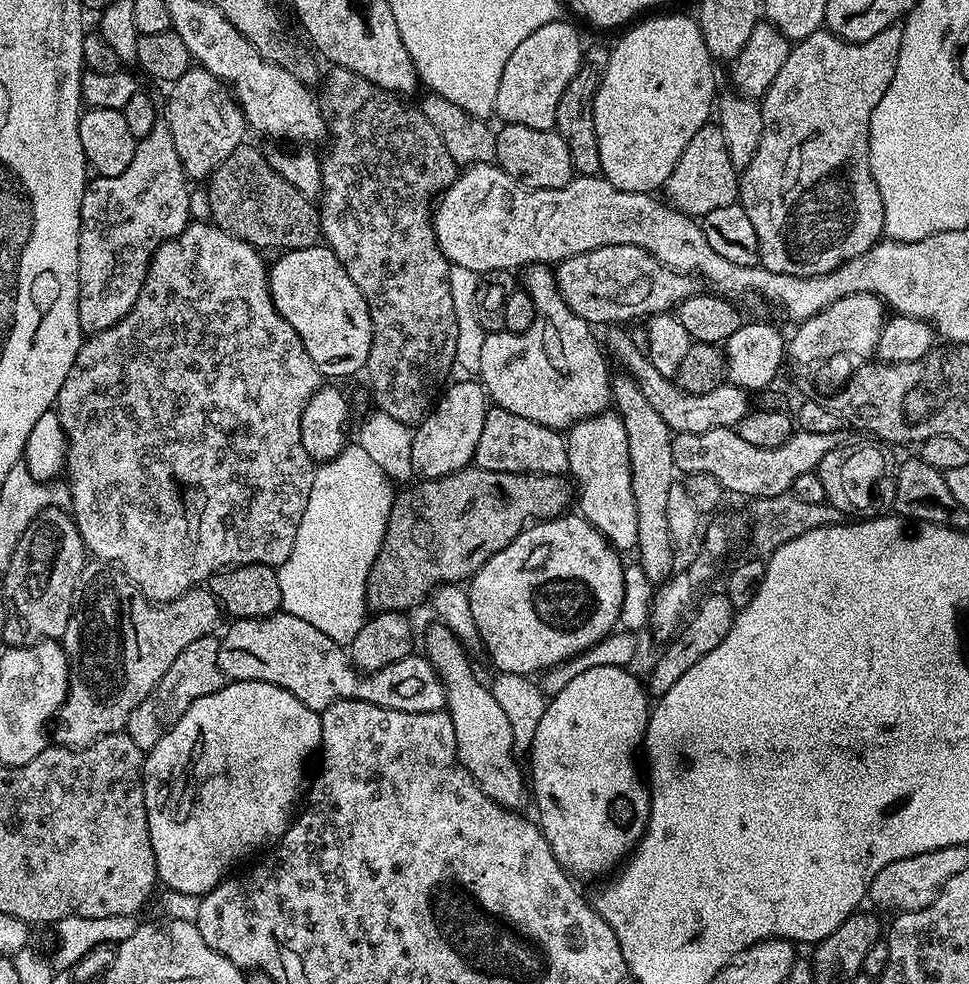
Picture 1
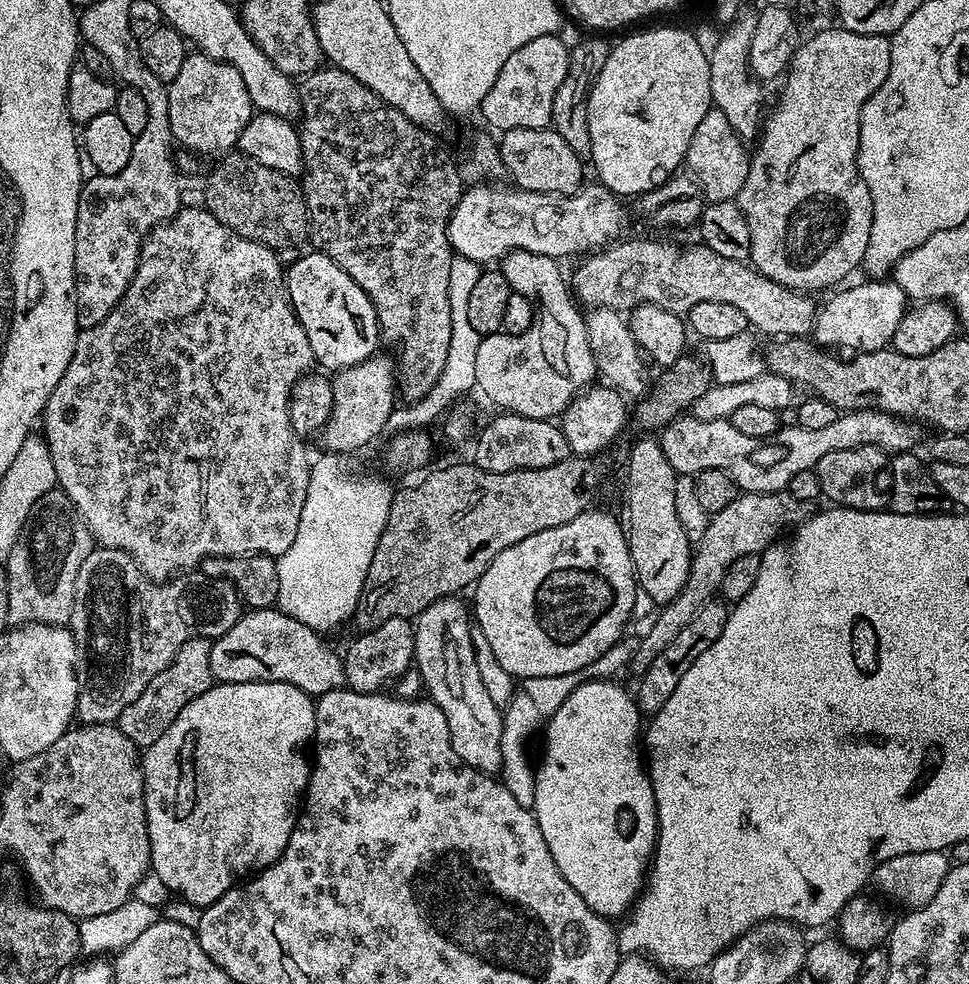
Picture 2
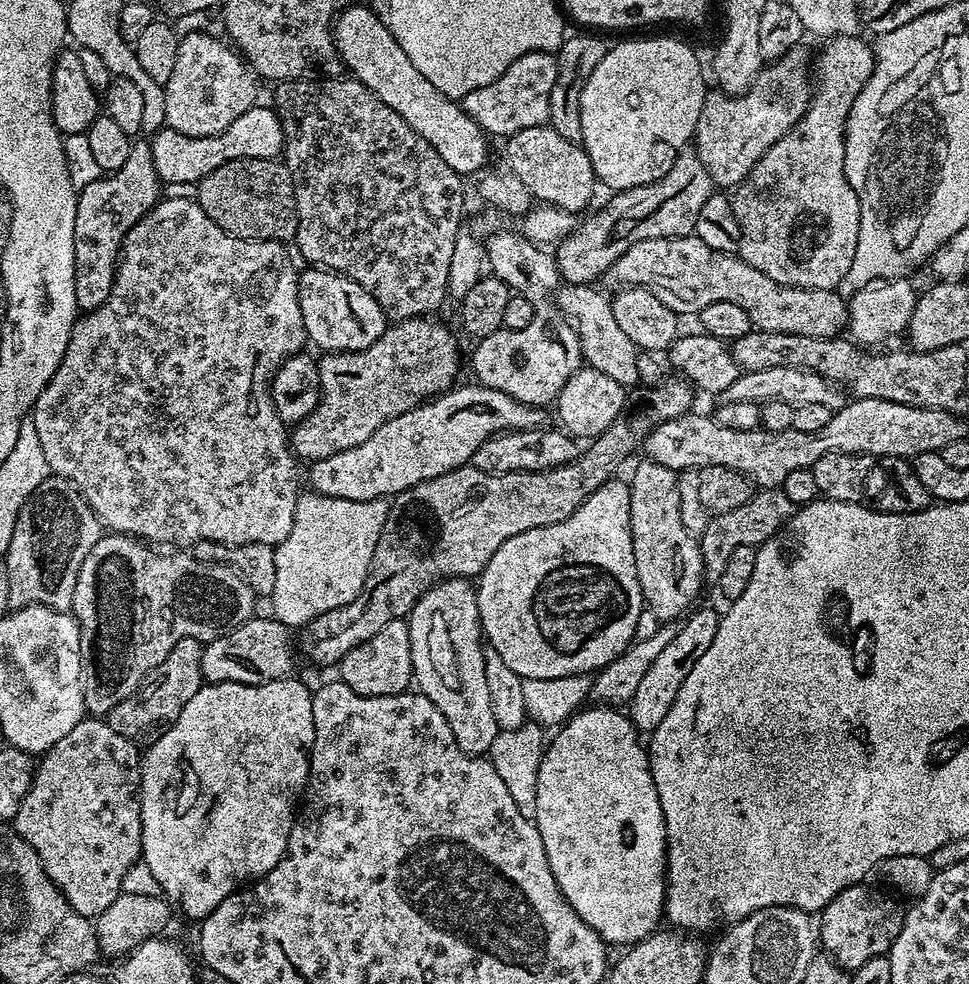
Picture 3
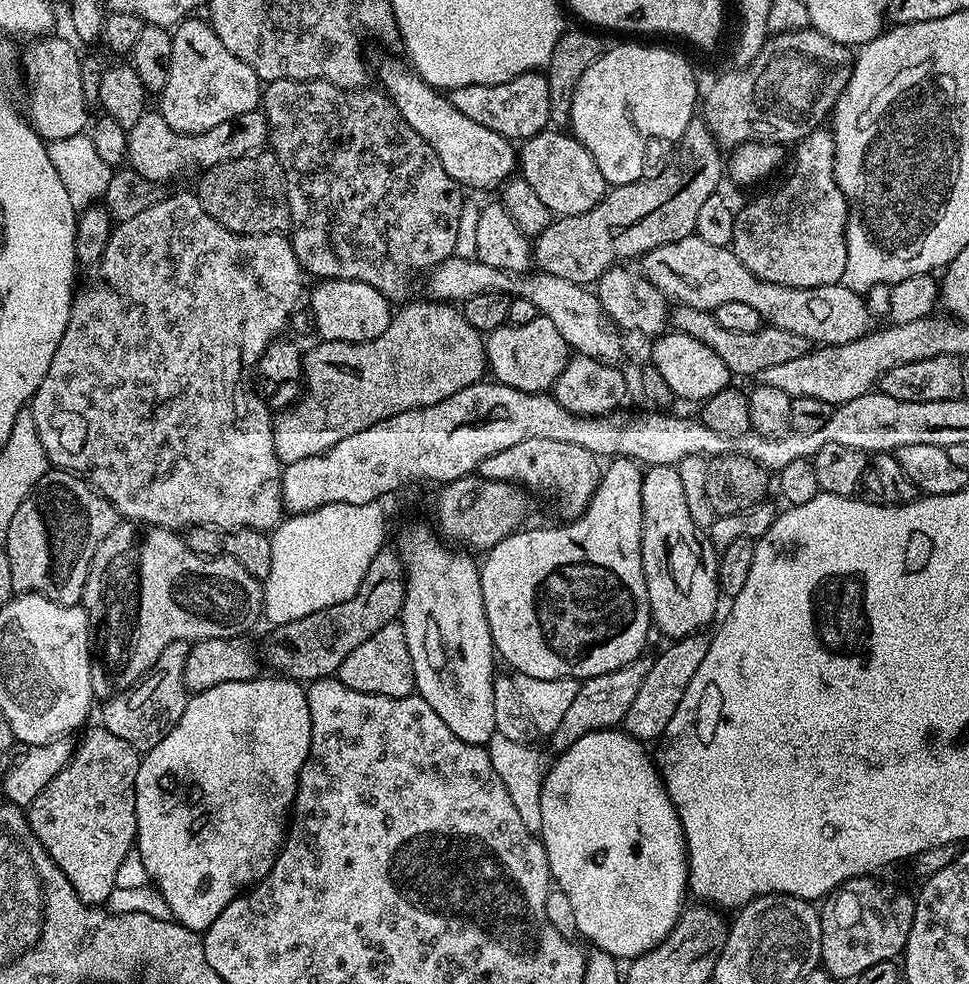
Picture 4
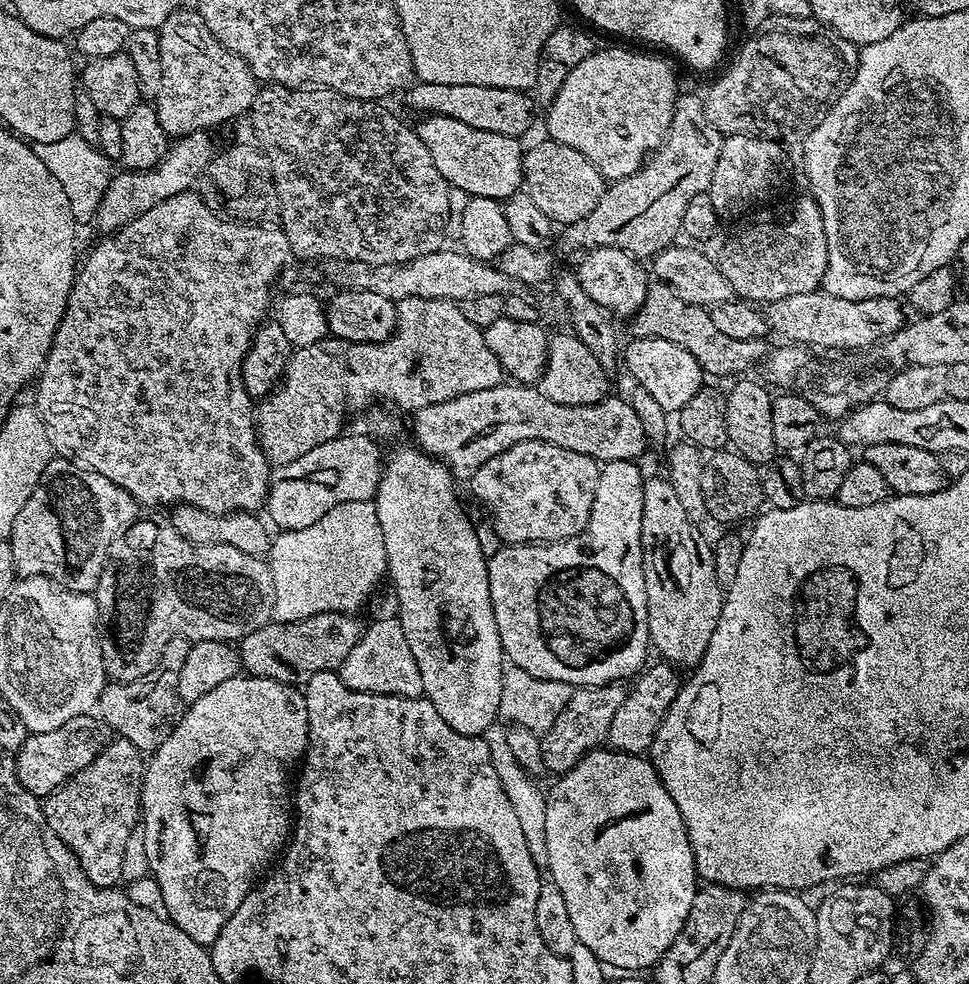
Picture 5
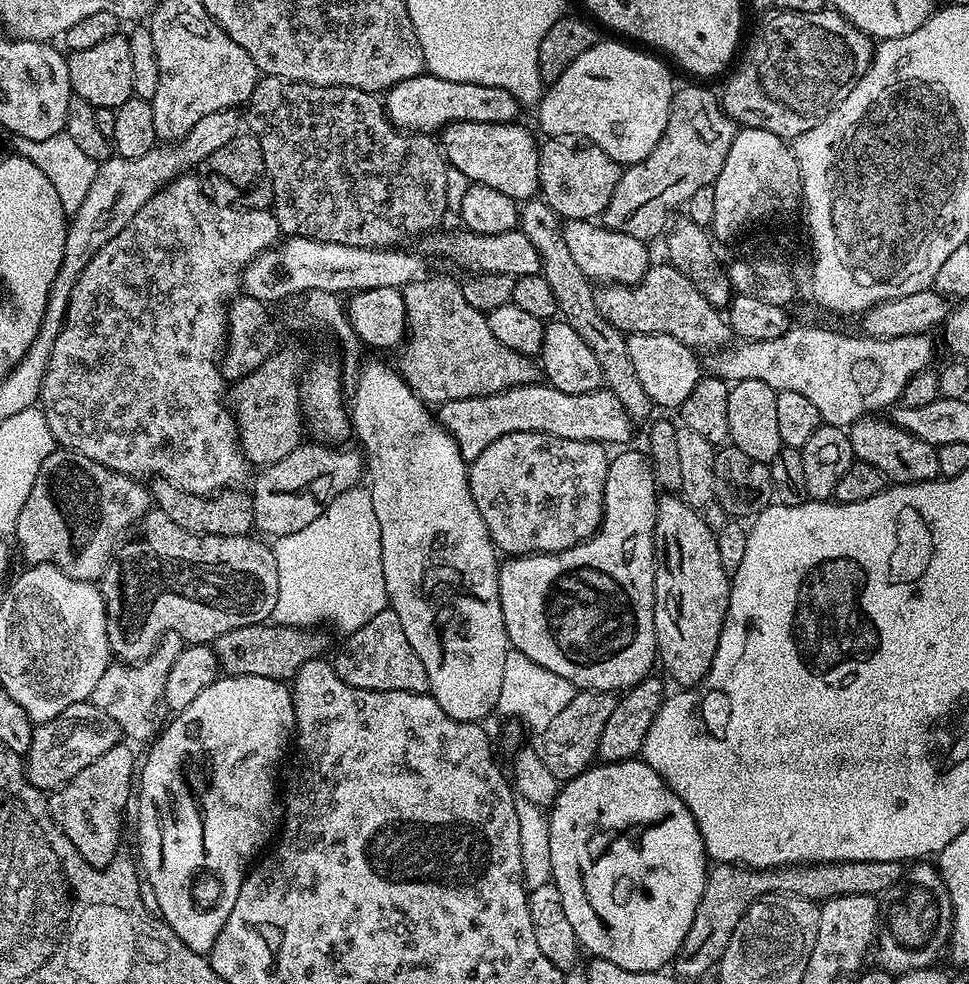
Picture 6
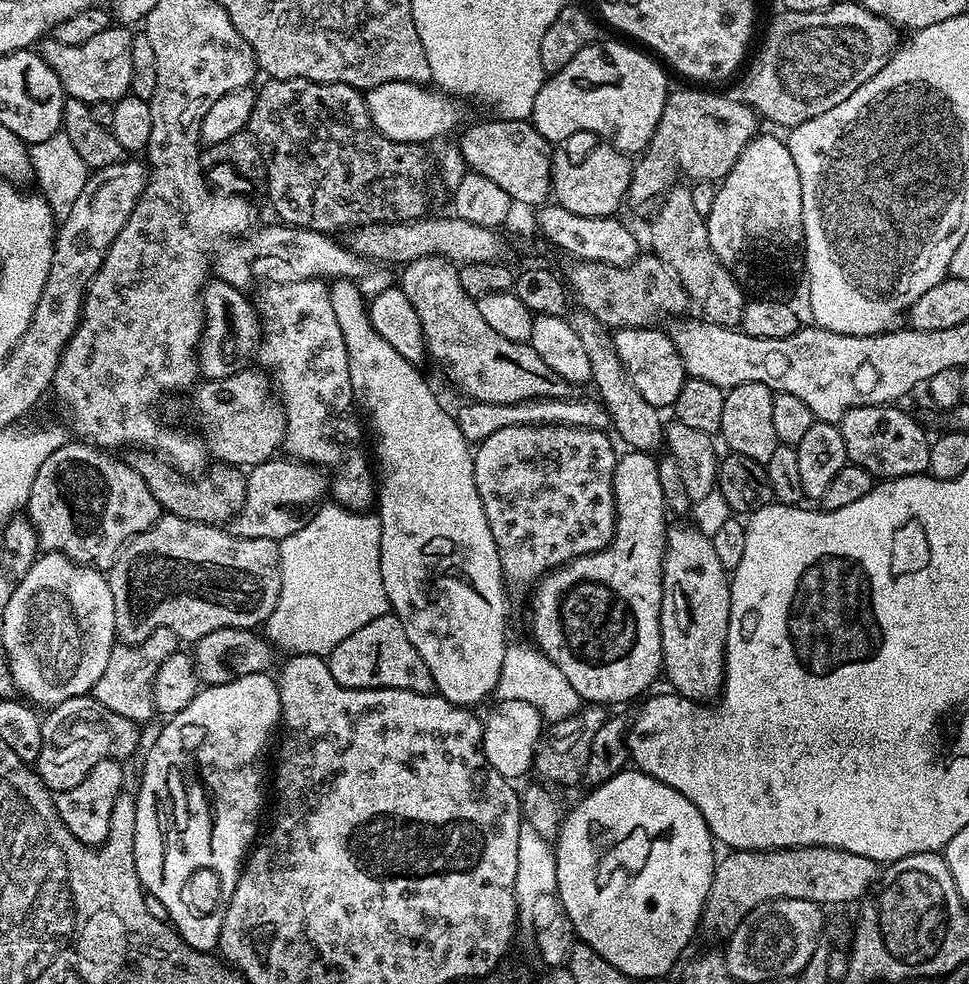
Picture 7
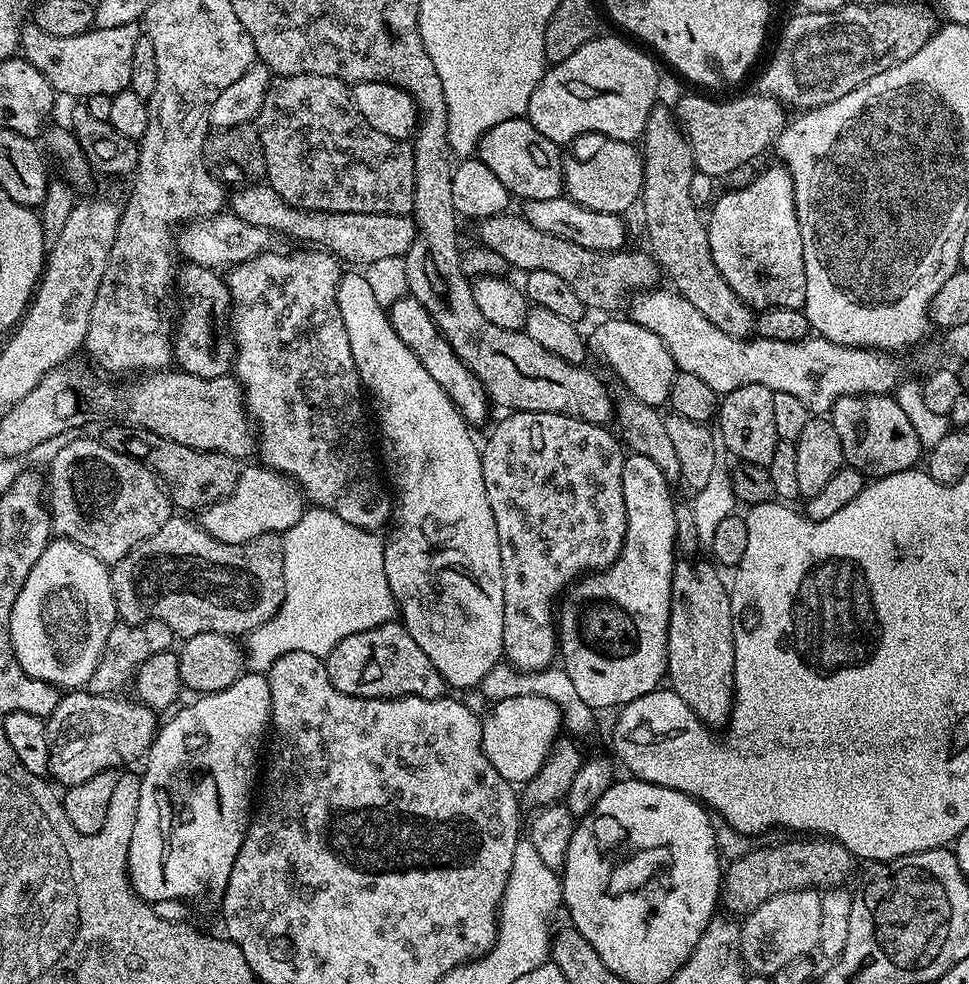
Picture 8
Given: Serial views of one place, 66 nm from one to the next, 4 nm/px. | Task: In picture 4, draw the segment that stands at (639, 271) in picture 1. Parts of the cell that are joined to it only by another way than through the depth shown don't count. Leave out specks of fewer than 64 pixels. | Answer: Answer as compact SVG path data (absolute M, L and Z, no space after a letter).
M694 234L678 242L670 242L666 246L658 246L654 250L643 253L643 260L642 274L669 301L705 310L714 310L722 306L722 302L746 302L754 306L754 310L758 310L761 321L765 325L790 330L790 334L798 334L816 346L849 344L865 336L873 327L872 312L864 301L867 299L861 293L850 290L843 282L813 288L791 288L781 284L771 284L750 274L750 270L746 270L746 266L738 262L731 247L710 246L710 242L702 242L702 238Z

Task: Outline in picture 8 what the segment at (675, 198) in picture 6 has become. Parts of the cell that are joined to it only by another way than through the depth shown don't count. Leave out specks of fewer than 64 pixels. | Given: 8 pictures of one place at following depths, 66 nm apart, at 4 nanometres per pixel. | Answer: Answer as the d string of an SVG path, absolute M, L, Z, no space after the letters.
M755 94L756 96L740 96L737 100L707 100L704 96L684 96L677 104L674 104L674 115L679 123L688 145L692 151L692 157L696 163L696 171L702 174L710 174L714 178L731 177L734 170L743 164L752 164L755 156L760 156L764 151L775 145L779 135L784 130L786 123L785 105L773 96Z

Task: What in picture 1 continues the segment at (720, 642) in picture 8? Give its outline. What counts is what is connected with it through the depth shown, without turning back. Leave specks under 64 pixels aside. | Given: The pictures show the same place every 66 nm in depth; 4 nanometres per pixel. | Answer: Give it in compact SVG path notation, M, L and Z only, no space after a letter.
M627 374L613 375L612 399L615 411L623 415L626 438L630 446L630 468L634 502L638 506L638 565L653 582L663 582L673 575L677 567L676 551L672 548L670 522L666 518L666 498L670 486L677 479L678 469L672 457L673 431L666 426L662 414L650 406L650 398L642 394L638 382Z

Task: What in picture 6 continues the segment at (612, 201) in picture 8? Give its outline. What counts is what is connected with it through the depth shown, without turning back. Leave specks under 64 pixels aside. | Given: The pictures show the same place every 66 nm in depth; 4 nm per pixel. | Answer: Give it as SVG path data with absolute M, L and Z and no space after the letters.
M548 138L540 144L539 195L565 221L592 220L606 210L622 168L600 148L571 148L568 144L560 138Z

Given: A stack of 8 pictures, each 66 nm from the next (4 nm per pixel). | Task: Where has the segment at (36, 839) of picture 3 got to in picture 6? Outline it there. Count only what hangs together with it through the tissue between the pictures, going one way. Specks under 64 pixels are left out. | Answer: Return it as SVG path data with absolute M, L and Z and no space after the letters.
M127 743L115 744L98 762L90 762L66 786L56 789L47 797L52 821L59 826L62 834L74 842L78 854L90 866L107 868L121 851L120 831L124 828L124 811L128 799L134 796L134 777L138 772L138 756L127 748Z

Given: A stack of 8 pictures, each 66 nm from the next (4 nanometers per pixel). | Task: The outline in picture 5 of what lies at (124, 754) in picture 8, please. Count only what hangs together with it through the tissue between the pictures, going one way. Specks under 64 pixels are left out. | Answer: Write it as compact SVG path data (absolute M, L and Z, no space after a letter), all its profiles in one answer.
M89 714L70 718L70 722L62 722L58 730L31 733L26 742L14 753L16 777L18 782L30 794L38 798L46 798L60 787L74 774L78 774L107 746L110 732L95 715Z

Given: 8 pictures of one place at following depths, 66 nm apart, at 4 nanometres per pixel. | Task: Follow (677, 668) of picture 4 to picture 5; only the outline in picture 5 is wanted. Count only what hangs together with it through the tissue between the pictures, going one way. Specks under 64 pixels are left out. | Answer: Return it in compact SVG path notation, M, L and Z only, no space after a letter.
M667 662L659 663L653 668L645 667L631 681L626 694L626 702L622 702L622 707L614 714L614 719L610 722L607 743L615 751L647 753L651 749L654 738L658 734L674 698L680 693L682 676L679 674L681 675L681 673Z

